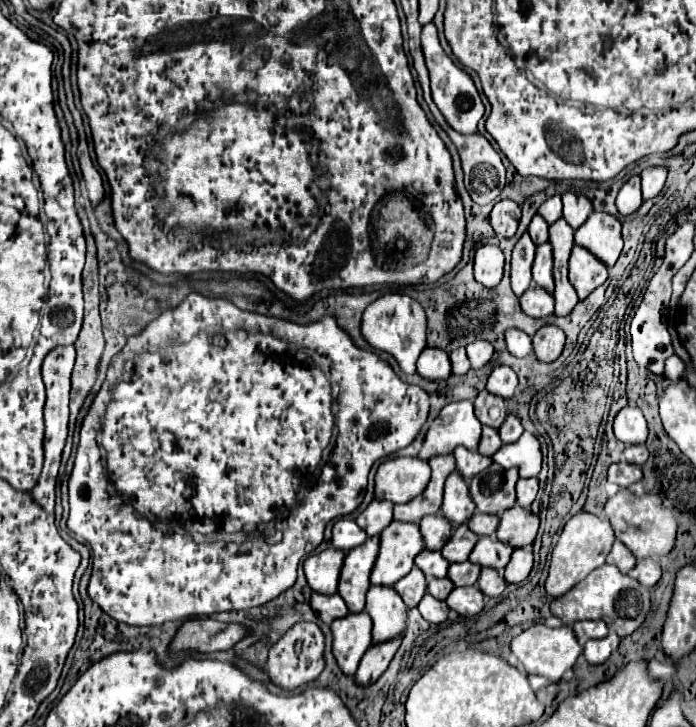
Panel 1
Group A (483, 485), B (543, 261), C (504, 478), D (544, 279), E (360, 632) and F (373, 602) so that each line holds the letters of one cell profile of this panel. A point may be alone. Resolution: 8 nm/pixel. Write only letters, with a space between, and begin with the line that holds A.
A C
B D
E
F

